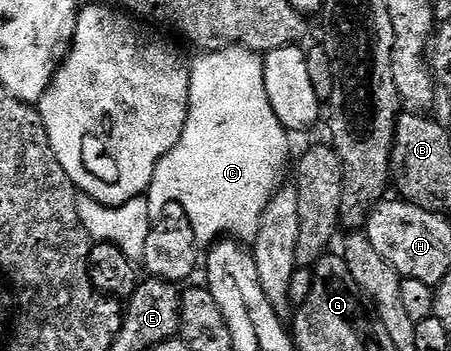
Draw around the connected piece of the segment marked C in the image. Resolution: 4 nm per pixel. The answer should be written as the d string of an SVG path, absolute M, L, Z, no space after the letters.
M235 45L198 58L202 59L196 60L190 67L188 121L178 144L156 165L154 180L148 192L150 206L158 209L165 203L179 203L186 214L185 222L199 244L210 245L223 237L235 241L253 241L267 205L279 190L282 166L290 155L291 136L282 127L269 103L261 54Z

